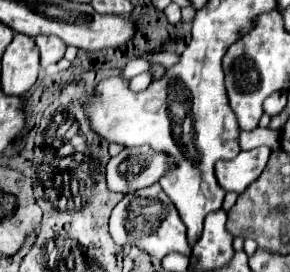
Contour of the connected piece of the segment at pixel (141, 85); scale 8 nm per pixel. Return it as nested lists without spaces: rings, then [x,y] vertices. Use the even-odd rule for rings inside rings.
[[[140,74],[140,76],[136,76],[136,78],[132,78],[130,82],[128,82],[128,88],[132,90],[132,92],[142,92],[142,90],[146,90],[150,86],[150,74]]]

